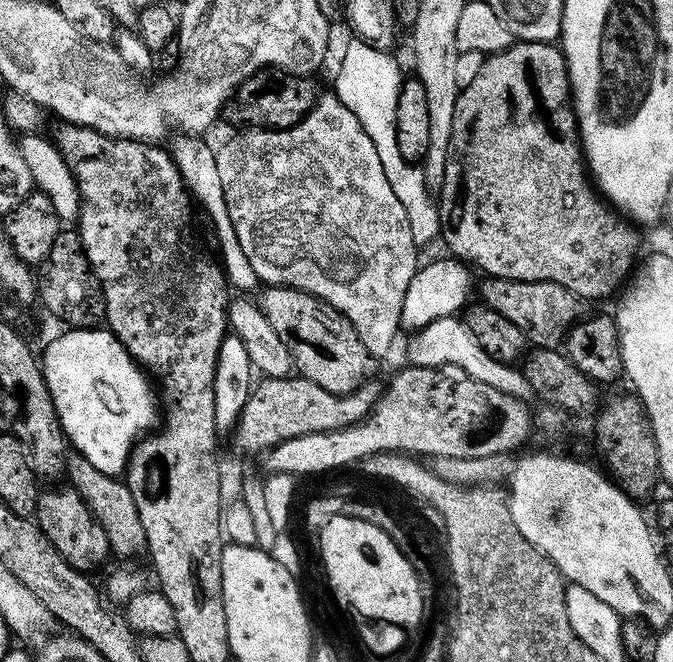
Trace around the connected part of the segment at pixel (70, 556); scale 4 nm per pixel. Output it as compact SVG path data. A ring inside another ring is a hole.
M71 486L52 488L41 491L34 517L36 524L50 538L50 546L62 554L62 558L72 568L89 570L96 568L110 556L106 531L95 520L94 514L88 509L86 502Z

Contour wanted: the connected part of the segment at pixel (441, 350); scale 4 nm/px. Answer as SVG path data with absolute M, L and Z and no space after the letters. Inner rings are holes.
M443 316L430 321L424 328L415 329L411 333L412 341L408 344L408 356L413 365L418 368L444 368L453 364L461 368L463 375L469 380L486 382L486 386L494 386L494 390L502 390L507 396L524 398L529 395L528 379L523 371L517 367L503 364L501 360L494 359L482 346L478 346L478 338L470 334L463 319L456 316Z

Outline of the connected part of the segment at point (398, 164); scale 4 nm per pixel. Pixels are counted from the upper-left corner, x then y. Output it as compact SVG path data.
M352 38L340 60L334 95L356 115L358 122L362 122L366 134L370 134L370 142L374 142L374 150L378 150L378 158L382 158L382 170L386 170L386 178L390 178L390 187L394 189L398 202L406 206L406 218L410 218L414 242L424 246L440 236L440 213L433 193L424 180L423 167L402 158L402 150L398 150L394 110L398 106L402 75L400 64L392 55L391 51L383 52L365 40Z

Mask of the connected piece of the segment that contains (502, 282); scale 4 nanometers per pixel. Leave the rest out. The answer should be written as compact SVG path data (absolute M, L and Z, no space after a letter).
M497 276L485 279L480 288L479 299L490 310L498 310L506 322L514 322L522 330L525 341L536 348L556 348L565 339L565 333L576 321L581 319L582 301L566 286L554 282L526 282L525 280L507 280Z

